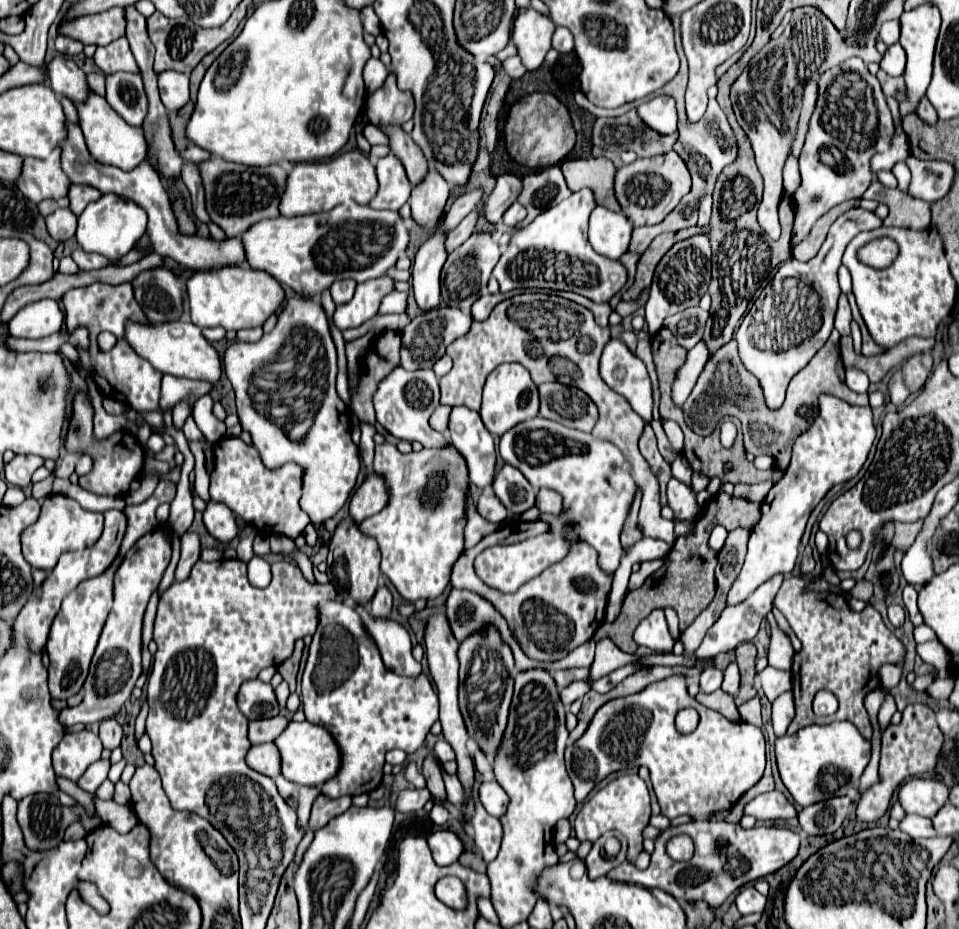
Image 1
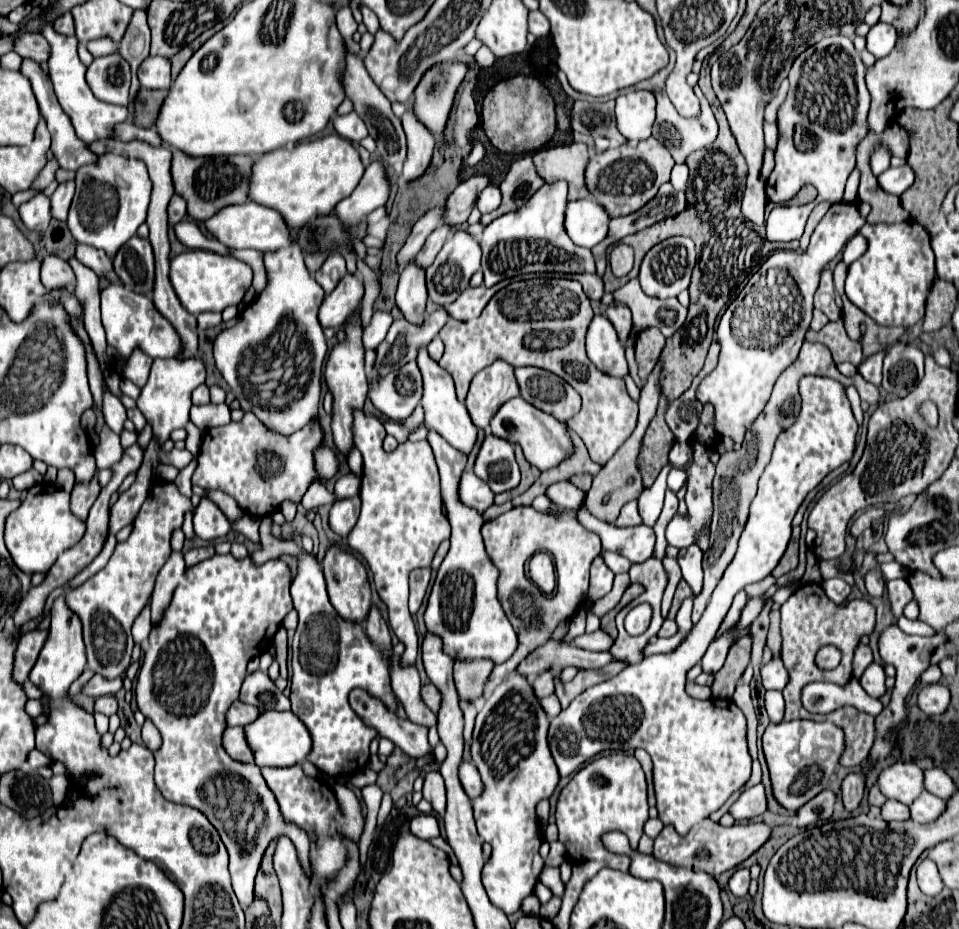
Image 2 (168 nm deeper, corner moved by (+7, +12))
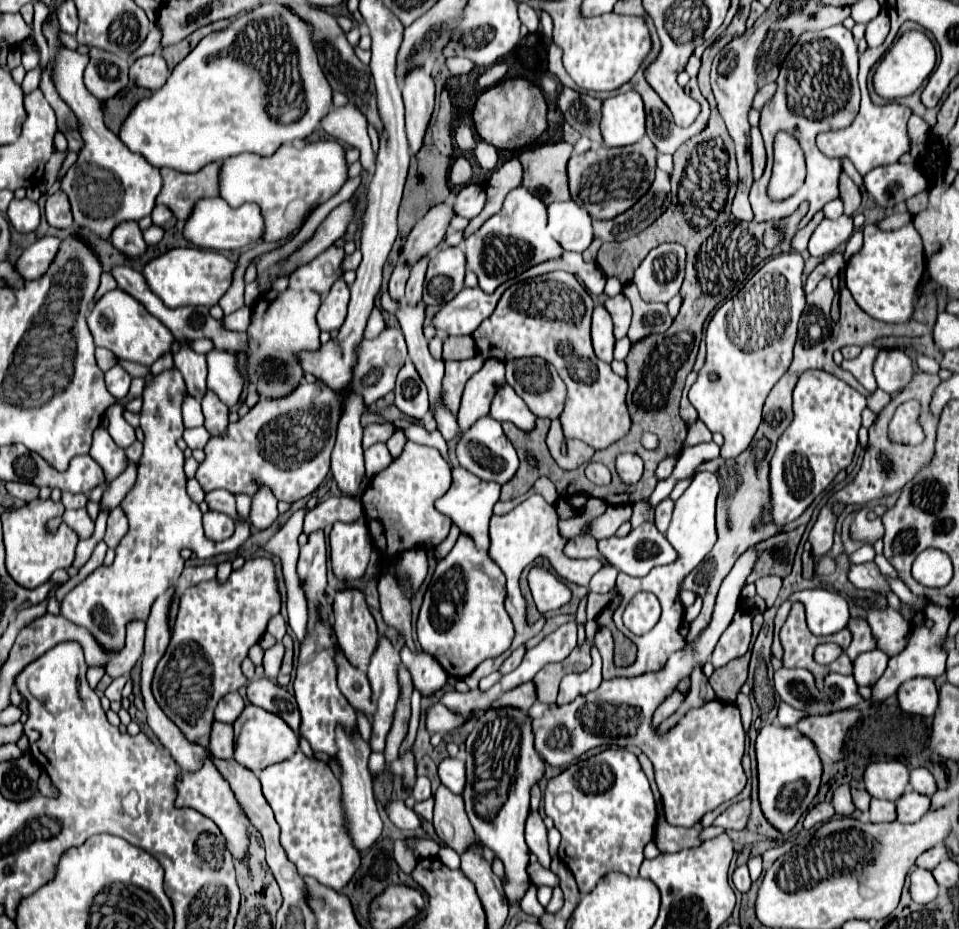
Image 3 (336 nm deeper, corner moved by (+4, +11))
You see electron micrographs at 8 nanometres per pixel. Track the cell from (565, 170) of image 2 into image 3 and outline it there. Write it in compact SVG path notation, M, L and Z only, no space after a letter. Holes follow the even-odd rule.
M561 141L555 145L543 145L537 149L523 151L519 161L523 163L527 179L523 187L531 189L545 197L545 201L569 201L569 177L567 177L567 163L573 155L573 145Z

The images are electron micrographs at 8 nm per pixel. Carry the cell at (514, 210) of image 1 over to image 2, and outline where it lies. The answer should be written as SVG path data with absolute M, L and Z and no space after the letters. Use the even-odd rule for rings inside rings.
M488 186L480 192L478 200L476 200L476 208L486 214L486 212L492 212L500 206L500 190L496 186Z

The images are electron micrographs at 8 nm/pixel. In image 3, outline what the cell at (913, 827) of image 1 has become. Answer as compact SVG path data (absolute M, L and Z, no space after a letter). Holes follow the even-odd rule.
M871 799L871 821L873 823L891 823L897 821L897 809L893 801L881 801L881 799Z

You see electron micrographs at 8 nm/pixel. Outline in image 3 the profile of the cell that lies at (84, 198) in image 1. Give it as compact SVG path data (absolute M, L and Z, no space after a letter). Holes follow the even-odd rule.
M57 191L57 193L47 197L45 217L47 217L49 225L59 227L59 229L67 229L67 227L73 225L73 217L71 217L71 209L69 209L69 199L67 199L67 195L63 191Z

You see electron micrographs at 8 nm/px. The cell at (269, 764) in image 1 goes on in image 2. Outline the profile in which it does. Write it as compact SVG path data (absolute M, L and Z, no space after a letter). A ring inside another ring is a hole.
M228 726L224 730L224 750L228 752L228 756L232 756L232 760L254 762L252 750L250 750L248 742L244 740L244 728L230 728Z

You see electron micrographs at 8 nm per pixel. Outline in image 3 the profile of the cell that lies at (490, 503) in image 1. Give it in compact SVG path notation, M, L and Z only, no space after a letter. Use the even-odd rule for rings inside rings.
M455 467L453 469L453 483L449 487L449 491L435 502L436 509L451 517L453 523L459 525L461 533L467 533L475 539L479 549L489 549L489 519L493 515L493 505L499 501L499 485L491 483L491 481L483 481L479 477L475 477L473 473L469 473L463 467Z

